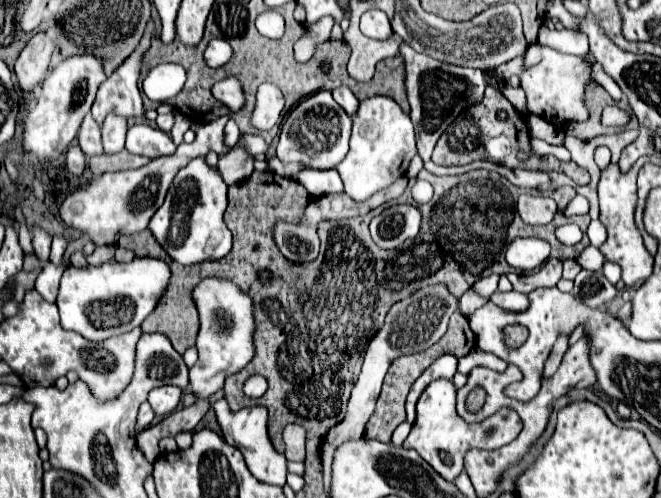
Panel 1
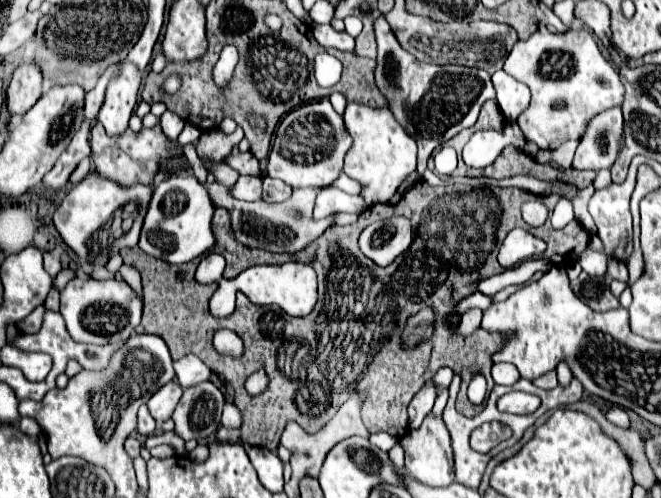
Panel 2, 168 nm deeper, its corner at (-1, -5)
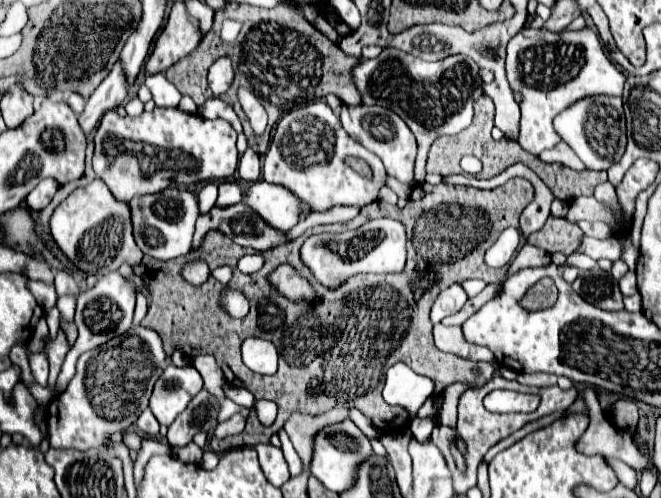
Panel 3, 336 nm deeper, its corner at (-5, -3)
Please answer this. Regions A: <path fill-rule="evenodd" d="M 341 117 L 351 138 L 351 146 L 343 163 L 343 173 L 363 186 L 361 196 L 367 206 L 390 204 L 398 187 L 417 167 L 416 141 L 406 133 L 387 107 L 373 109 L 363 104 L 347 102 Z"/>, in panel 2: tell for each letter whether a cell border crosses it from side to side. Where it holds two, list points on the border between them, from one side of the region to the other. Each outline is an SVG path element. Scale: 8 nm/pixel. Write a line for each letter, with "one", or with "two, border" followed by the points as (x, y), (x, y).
A: one

